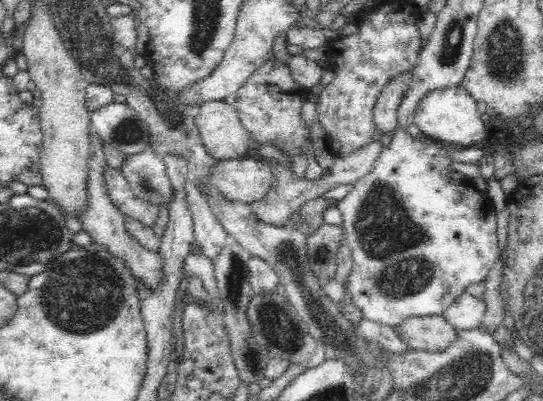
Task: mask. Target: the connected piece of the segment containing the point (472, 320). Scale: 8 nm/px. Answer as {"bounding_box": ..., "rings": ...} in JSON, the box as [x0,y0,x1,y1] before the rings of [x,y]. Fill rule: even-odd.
{"bounding_box":[441,291,487,330],"rings":[[[466,291],[441,314],[456,330],[467,330],[481,325],[486,310],[487,305],[482,297],[473,297]]]}

